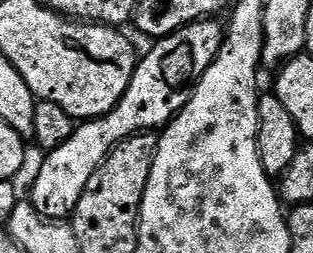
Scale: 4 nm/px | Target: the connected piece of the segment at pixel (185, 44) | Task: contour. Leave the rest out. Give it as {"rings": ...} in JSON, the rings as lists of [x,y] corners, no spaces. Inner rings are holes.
{"rings":[[[214,18],[198,20],[170,36],[161,37],[155,43],[158,45],[139,59],[132,82],[118,105],[108,114],[79,123],[64,146],[56,146],[45,153],[46,161],[39,166],[34,176],[34,189],[28,196],[29,203],[40,215],[60,221],[73,217],[76,202],[80,202],[80,194],[84,194],[84,186],[88,186],[88,178],[92,178],[94,171],[121,140],[161,130],[178,115],[190,100],[192,86],[201,80],[204,70],[212,66],[222,51],[224,28],[218,22]]]}

